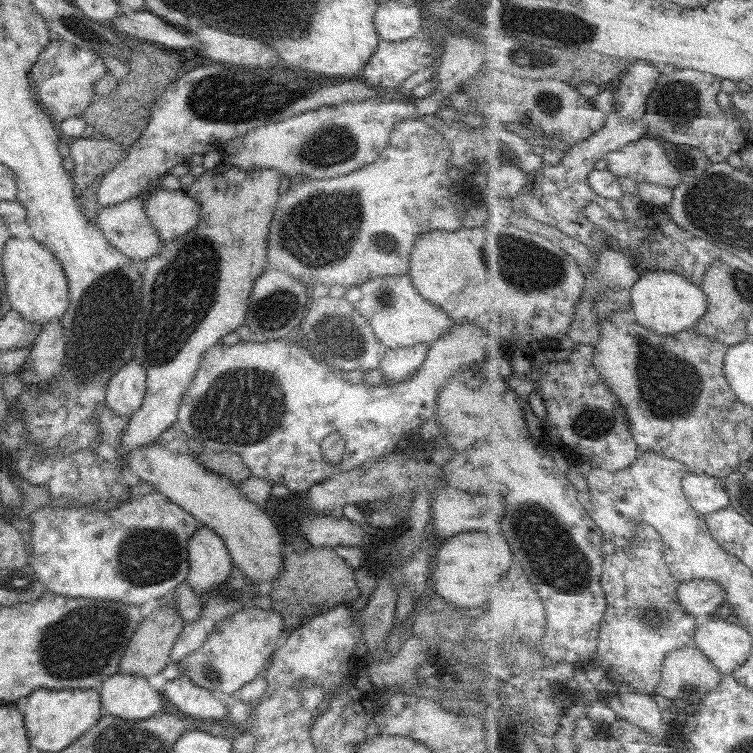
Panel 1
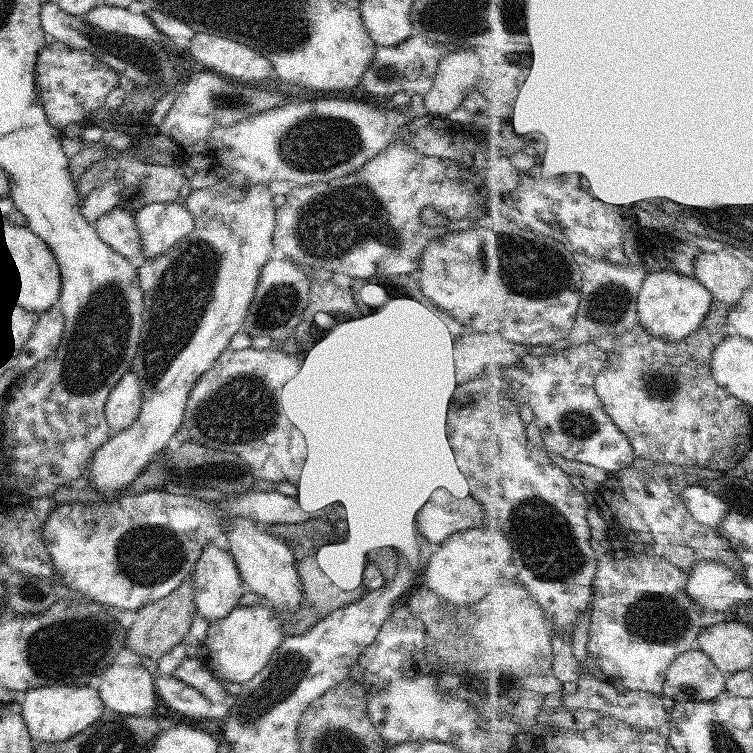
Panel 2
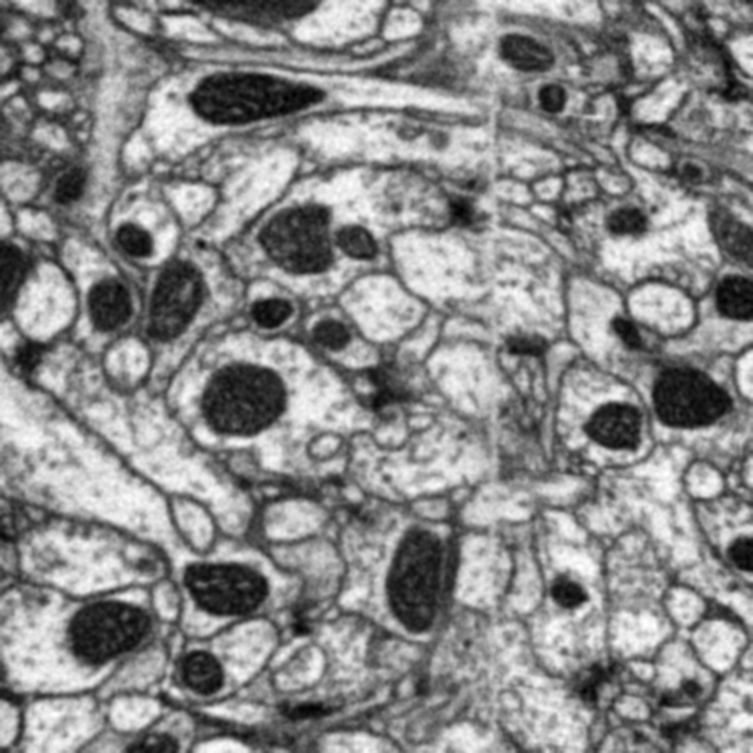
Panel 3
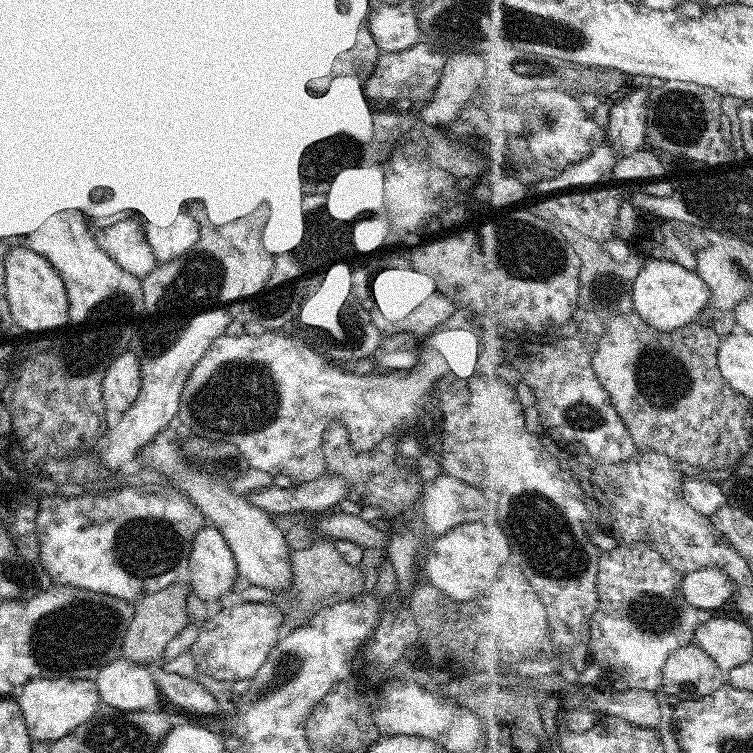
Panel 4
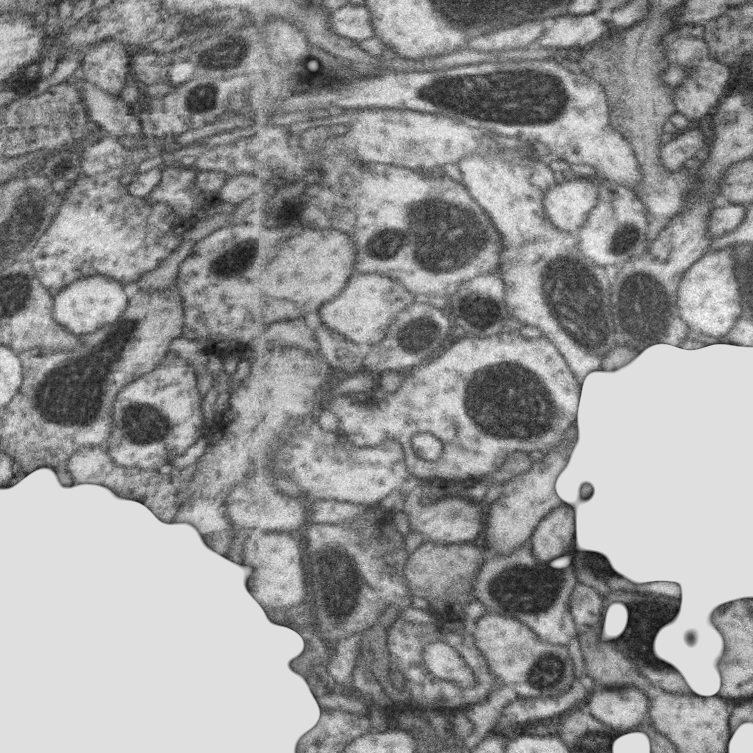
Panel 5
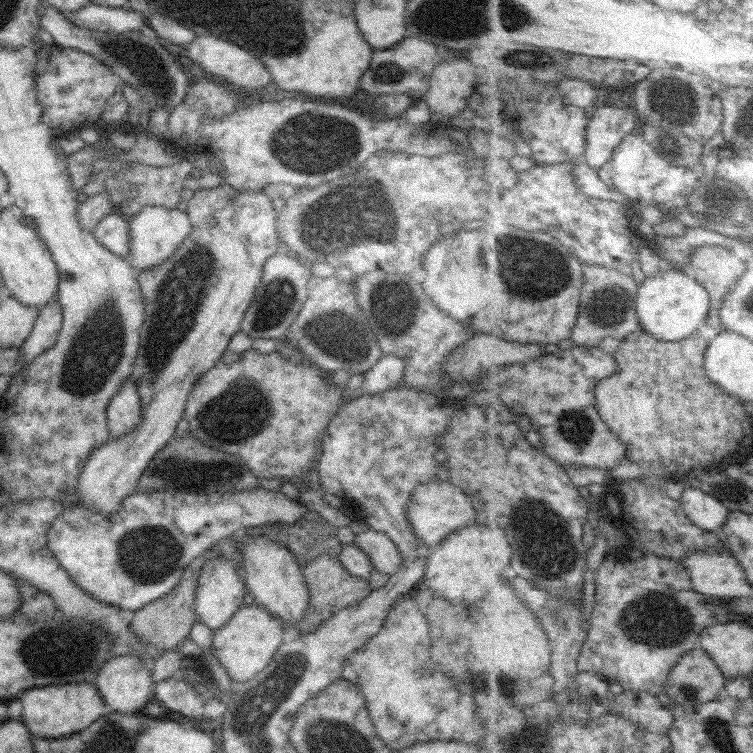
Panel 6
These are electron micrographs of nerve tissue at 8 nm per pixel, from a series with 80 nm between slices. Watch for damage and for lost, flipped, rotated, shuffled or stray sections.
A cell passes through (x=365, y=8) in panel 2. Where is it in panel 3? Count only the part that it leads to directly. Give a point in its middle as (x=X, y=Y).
(x=398, y=23)

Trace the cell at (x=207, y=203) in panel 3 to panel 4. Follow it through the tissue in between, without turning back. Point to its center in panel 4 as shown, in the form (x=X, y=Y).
(x=171, y=232)

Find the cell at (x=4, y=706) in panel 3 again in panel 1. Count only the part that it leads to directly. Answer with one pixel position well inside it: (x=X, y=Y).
(x=1, y=737)

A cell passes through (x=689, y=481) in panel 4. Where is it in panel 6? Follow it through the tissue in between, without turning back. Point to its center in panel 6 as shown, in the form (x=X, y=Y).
(x=707, y=511)

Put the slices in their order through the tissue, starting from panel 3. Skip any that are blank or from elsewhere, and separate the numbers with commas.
3, 5, 1, 4, 2, 6

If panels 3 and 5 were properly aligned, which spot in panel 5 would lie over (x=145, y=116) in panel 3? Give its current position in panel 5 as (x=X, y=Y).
(x=607, y=116)

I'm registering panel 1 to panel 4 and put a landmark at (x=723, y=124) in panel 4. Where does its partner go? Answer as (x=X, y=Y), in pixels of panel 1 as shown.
(x=720, y=110)

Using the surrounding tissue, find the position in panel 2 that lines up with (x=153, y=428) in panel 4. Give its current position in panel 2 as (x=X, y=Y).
(x=155, y=439)

